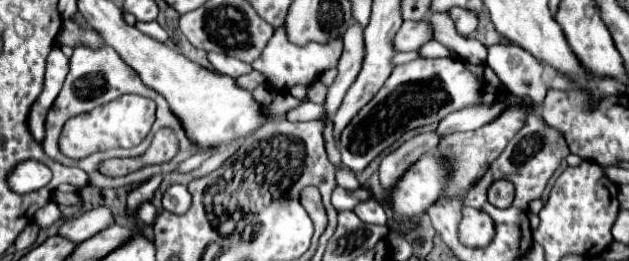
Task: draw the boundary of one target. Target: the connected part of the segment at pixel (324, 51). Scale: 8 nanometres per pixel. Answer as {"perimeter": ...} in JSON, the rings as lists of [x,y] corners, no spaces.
{"perimeter":[[[284,28],[276,30],[274,36],[270,38],[268,46],[264,48],[264,54],[252,64],[254,70],[262,72],[268,76],[270,84],[280,90],[280,92],[286,92],[290,90],[292,86],[296,84],[304,84],[304,86],[310,86],[314,80],[320,78],[320,74],[328,68],[334,68],[338,58],[342,54],[342,38],[338,38],[336,42],[330,42],[328,46],[320,46],[320,44],[308,44],[308,46],[296,46],[292,42],[288,42],[286,34],[284,34]]]}

